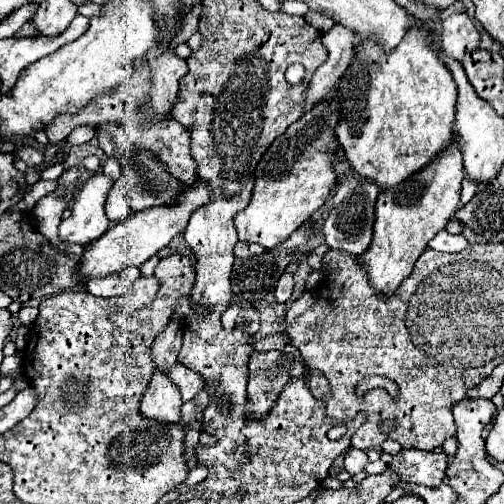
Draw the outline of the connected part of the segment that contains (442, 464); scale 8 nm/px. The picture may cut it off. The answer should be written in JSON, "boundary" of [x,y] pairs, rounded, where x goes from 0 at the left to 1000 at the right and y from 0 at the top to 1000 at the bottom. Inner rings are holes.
{"boundary":[[[794,893],[778,917],[774,929],[794,940],[798,956],[810,960],[837,960],[837,964],[873,964],[885,944],[885,901],[865,897],[841,897],[841,893]]]}

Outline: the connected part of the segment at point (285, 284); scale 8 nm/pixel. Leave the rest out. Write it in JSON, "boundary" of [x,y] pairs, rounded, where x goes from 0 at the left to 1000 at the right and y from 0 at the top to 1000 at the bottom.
{"boundary":[[[567,540],[556,548],[552,556],[552,567],[548,567],[548,579],[544,579],[544,591],[552,603],[567,603],[579,587],[579,571],[583,571],[583,556],[579,556],[579,544]]]}

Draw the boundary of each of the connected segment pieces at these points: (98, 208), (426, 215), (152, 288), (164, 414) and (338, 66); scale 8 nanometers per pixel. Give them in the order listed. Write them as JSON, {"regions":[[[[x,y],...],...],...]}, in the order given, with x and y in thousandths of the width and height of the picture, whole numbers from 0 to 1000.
{"regions":[[[[210,345],[179,349],[155,377],[143,409],[139,433],[123,437],[119,444],[119,472],[143,484],[175,484],[194,476],[214,456],[214,429],[210,429],[210,393],[222,377],[226,357]]],[[[905,278],[897,282],[897,290],[889,290],[857,325],[849,325],[841,337],[833,337],[829,345],[813,349],[810,357],[802,357],[790,373],[774,377],[774,381],[754,381],[750,385],[750,401],[746,401],[746,440],[742,440],[742,468],[738,480],[730,488],[730,496],[722,504],[710,508],[714,528],[726,536],[734,563],[754,579],[754,583],[782,583],[786,571],[794,567],[794,560],[802,552],[813,548],[825,516],[833,512],[833,504],[845,496],[849,480],[869,464],[869,456],[881,456],[889,437],[901,429],[901,421],[909,417],[909,401],[913,401],[913,361],[921,357],[921,329],[917,329],[917,313],[913,313],[913,298],[905,290]]],[[[278,548],[274,556],[266,556],[266,571],[262,571],[262,583],[254,587],[254,603],[270,615],[286,611],[310,591],[313,571],[317,571],[317,560],[310,548],[298,548],[298,552]]],[[[306,738],[290,782],[278,794],[278,821],[294,833],[353,841],[357,837],[357,778],[321,738]]],[[[667,48],[655,63],[639,71],[639,87],[651,99],[651,119],[623,143],[611,167],[603,218],[615,218],[631,198],[639,198],[659,179],[659,171],[683,151],[687,135],[702,115],[706,71],[698,67],[698,60],[687,60],[683,52]]]]}

